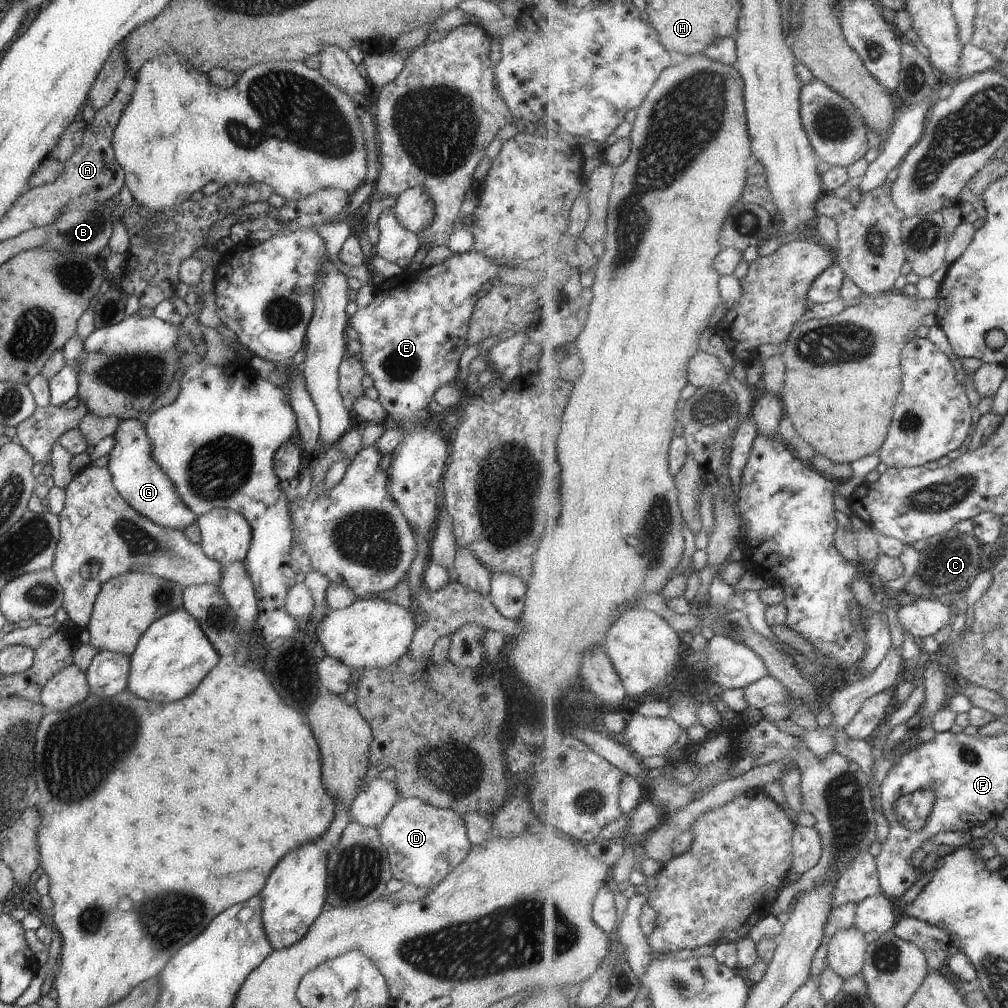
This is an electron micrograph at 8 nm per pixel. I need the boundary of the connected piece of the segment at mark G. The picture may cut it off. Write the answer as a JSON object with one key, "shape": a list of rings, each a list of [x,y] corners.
{"shape":[[[143,419],[123,420],[118,423],[117,430],[112,436],[115,438],[113,444],[115,448],[111,448],[106,466],[111,474],[112,486],[121,499],[139,516],[147,518],[149,522],[161,528],[182,531],[189,524],[195,523],[197,516],[181,502],[173,484],[161,472],[161,468],[151,460],[149,440],[145,436],[144,427]]]}

